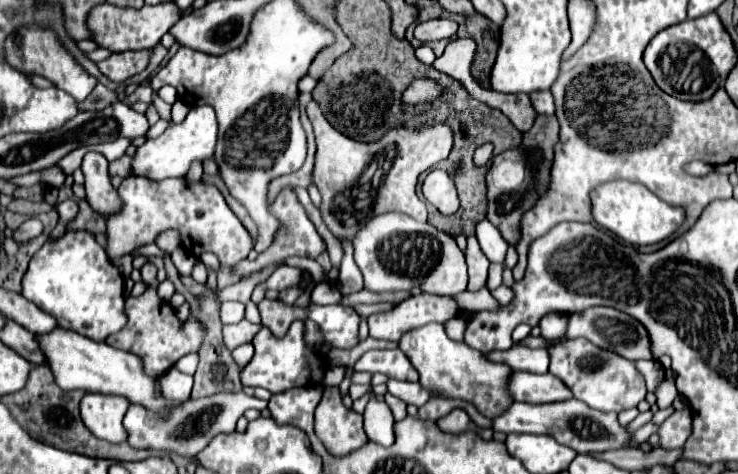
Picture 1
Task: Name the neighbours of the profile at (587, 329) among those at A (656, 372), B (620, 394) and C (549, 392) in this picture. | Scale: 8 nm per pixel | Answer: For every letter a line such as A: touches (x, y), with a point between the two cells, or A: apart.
A: touches (643, 359)
B: touches (600, 347)
C: apart

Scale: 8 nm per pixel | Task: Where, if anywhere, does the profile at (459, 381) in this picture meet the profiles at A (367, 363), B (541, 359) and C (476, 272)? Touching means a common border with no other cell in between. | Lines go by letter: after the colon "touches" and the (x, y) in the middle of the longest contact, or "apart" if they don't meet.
A: touches (410, 363)
B: touches (496, 361)
C: apart

